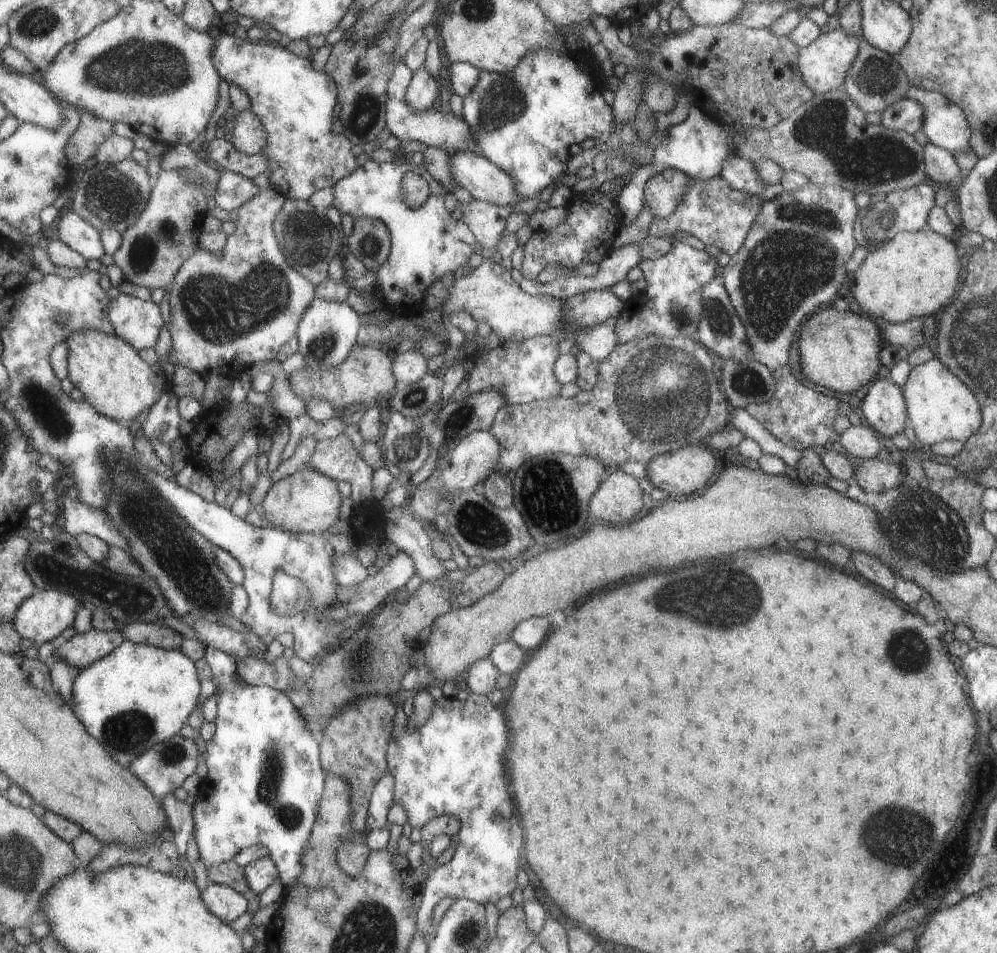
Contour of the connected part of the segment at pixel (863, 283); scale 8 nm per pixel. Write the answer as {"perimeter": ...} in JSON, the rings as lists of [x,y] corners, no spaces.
{"perimeter":[[[898,231],[894,237],[889,238],[883,246],[861,262],[861,266],[853,274],[853,299],[864,314],[870,318],[880,318],[884,325],[881,327],[881,340],[883,344],[895,344],[907,348],[909,351],[921,345],[927,345],[935,334],[934,314],[947,306],[953,294],[960,287],[959,272],[962,265],[961,252],[950,240],[933,231]]]}

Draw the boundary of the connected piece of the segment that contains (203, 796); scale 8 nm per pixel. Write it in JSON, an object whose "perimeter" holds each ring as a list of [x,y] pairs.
{"perimeter":[[[206,647],[205,651],[206,653],[203,658],[207,659],[209,666],[211,666],[215,682],[217,682],[217,686],[219,686],[219,696],[217,696],[217,716],[215,719],[216,731],[213,738],[206,743],[205,752],[203,752],[203,757],[208,768],[208,775],[201,781],[201,793],[196,796],[193,803],[195,820],[197,822],[194,840],[198,847],[200,859],[207,867],[217,866],[218,864],[233,861],[241,850],[261,844],[261,846],[265,846],[265,848],[269,850],[269,857],[273,858],[273,862],[277,864],[283,889],[287,890],[289,886],[295,886],[295,884],[297,884],[299,874],[301,874],[301,870],[303,870],[303,852],[305,852],[303,848],[305,848],[305,845],[309,842],[309,838],[311,838],[311,831],[314,829],[315,822],[317,822],[318,806],[322,801],[322,796],[326,788],[326,771],[323,770],[322,759],[320,758],[322,737],[307,728],[307,720],[301,716],[299,709],[293,706],[293,702],[289,700],[285,692],[268,687],[267,685],[251,685],[244,681],[238,683],[237,677],[240,675],[237,667],[239,660],[237,660],[234,655],[215,647]]]}

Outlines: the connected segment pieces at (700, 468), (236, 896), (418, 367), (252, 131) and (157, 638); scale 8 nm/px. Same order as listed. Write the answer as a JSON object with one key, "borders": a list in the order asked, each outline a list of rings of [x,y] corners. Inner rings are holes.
{"borders":[[[[697,443],[654,456],[644,465],[644,476],[655,488],[673,496],[687,496],[703,488],[713,474],[715,458],[707,448]]],[[[208,883],[202,891],[202,898],[215,916],[230,925],[249,908],[247,896],[227,885]]],[[[414,348],[398,354],[394,358],[395,382],[399,386],[415,384],[434,367],[435,363]]],[[[253,109],[239,112],[232,130],[232,142],[243,154],[261,154],[269,144],[269,134],[262,120],[253,114]]],[[[134,622],[120,627],[127,641],[143,643],[161,648],[180,650],[184,636],[170,627],[154,623]]]]}

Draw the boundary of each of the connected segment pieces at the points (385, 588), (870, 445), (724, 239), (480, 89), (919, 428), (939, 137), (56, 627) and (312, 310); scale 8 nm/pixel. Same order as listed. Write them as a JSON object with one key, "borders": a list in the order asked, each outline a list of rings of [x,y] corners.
{"borders":[[[[400,551],[391,564],[387,564],[387,568],[379,570],[379,574],[367,575],[355,586],[337,586],[337,604],[345,605],[348,616],[371,615],[389,601],[389,596],[395,590],[403,588],[415,575],[417,564],[407,552]]],[[[850,425],[837,436],[830,448],[835,451],[841,450],[847,456],[858,459],[872,459],[885,445],[884,440],[879,438],[871,427]]],[[[719,174],[709,180],[697,180],[691,176],[687,176],[687,180],[689,184],[687,184],[685,194],[681,196],[681,202],[675,206],[675,210],[667,218],[653,219],[649,224],[647,236],[673,238],[675,232],[689,232],[706,246],[715,247],[729,256],[735,254],[751,228],[755,216],[759,214],[763,200],[757,198],[756,195],[751,196],[746,192],[729,188],[727,182]]],[[[541,50],[539,56],[526,55],[507,74],[479,70],[475,88],[463,98],[463,120],[473,132],[475,154],[511,176],[519,198],[537,197],[545,186],[556,185],[557,178],[563,174],[571,155],[569,146],[579,144],[587,138],[593,140],[599,152],[619,152],[623,160],[629,160],[633,164],[633,167],[629,167],[631,171],[651,162],[653,148],[639,140],[633,122],[623,122],[623,126],[613,122],[611,105],[605,104],[602,95],[604,89],[593,74],[596,70],[598,66],[587,51],[557,54],[553,50]]],[[[937,357],[910,368],[901,392],[906,406],[906,424],[924,445],[943,441],[964,442],[981,424],[979,405],[971,390],[967,390],[967,386],[951,374]]],[[[910,86],[903,94],[903,99],[915,100],[921,104],[923,124],[920,130],[929,144],[943,148],[952,155],[955,152],[972,152],[969,146],[971,130],[963,111],[945,100],[943,94]]],[[[36,590],[27,602],[15,614],[15,630],[23,636],[41,645],[45,642],[60,642],[61,633],[73,627],[75,618],[83,604],[77,596],[60,590]]],[[[315,296],[313,304],[307,308],[305,316],[297,331],[299,338],[300,354],[304,356],[306,367],[313,372],[321,370],[333,370],[341,366],[351,350],[358,344],[358,334],[361,330],[361,314],[358,314],[347,302],[337,302],[335,300],[327,302]]]]}

